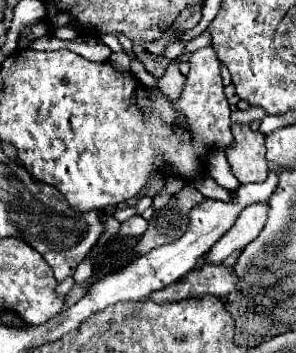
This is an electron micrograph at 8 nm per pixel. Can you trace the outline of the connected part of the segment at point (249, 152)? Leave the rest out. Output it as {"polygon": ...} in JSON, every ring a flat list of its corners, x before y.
{"polygon":[[247,124,231,126,231,132,235,136,235,144,225,152,231,172,241,184,263,182,269,172,263,148,265,136,261,132,253,132]]}

